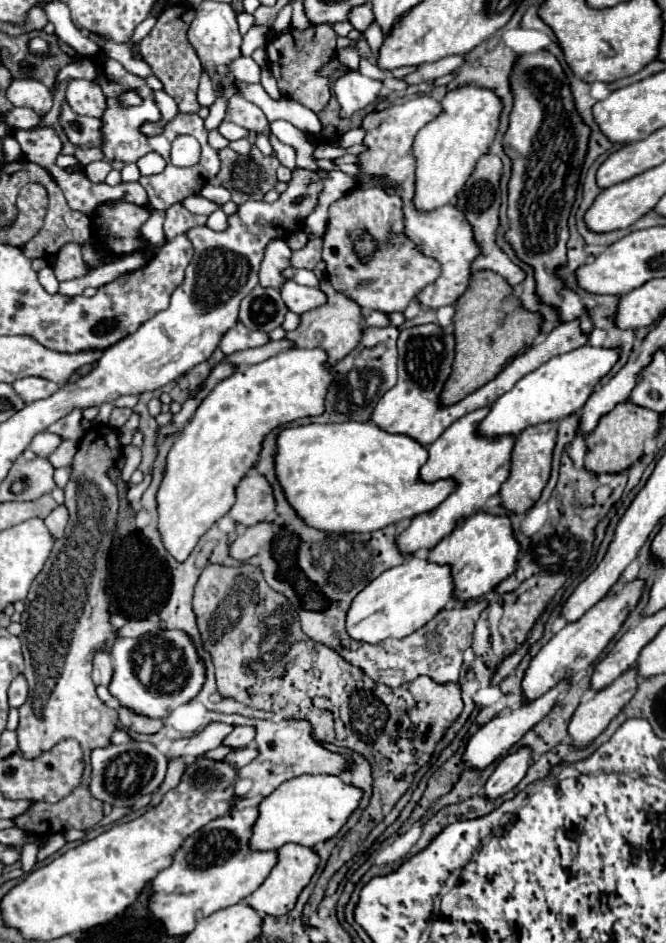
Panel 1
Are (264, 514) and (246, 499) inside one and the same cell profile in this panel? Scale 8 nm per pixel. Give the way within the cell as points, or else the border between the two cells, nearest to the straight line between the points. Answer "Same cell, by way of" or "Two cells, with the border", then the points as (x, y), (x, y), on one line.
Same cell, by way of (255, 503)

